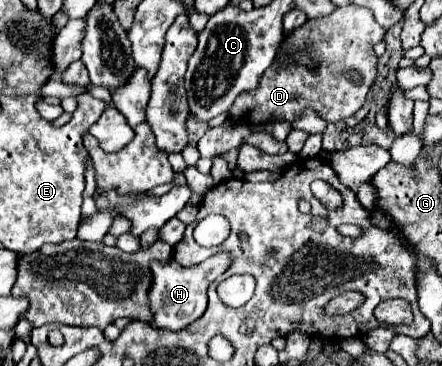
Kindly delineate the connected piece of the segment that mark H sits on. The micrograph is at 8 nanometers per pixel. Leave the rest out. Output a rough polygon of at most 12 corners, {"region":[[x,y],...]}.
{"region":[[220,252],[198,266],[152,260],[150,326],[186,328],[230,266]]}

